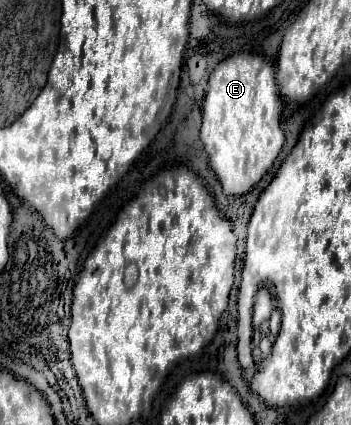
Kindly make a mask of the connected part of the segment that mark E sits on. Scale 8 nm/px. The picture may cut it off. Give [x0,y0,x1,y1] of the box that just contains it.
[201,53,285,195]

